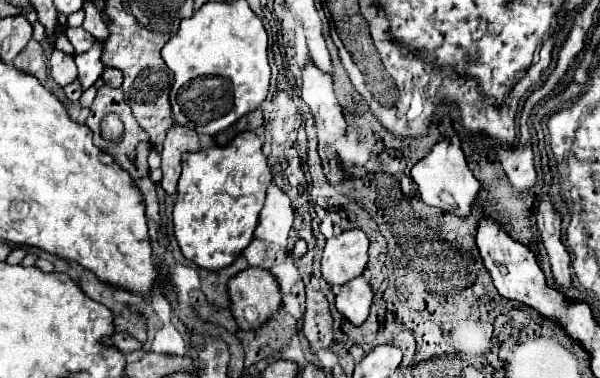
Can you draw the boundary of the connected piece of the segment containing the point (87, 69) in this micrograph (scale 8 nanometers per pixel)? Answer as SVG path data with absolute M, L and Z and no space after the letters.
M97 40L97 42L93 42L89 52L75 54L75 64L79 70L79 82L81 82L83 90L93 86L95 80L101 78L101 72L103 72L101 52L103 52L103 40Z

